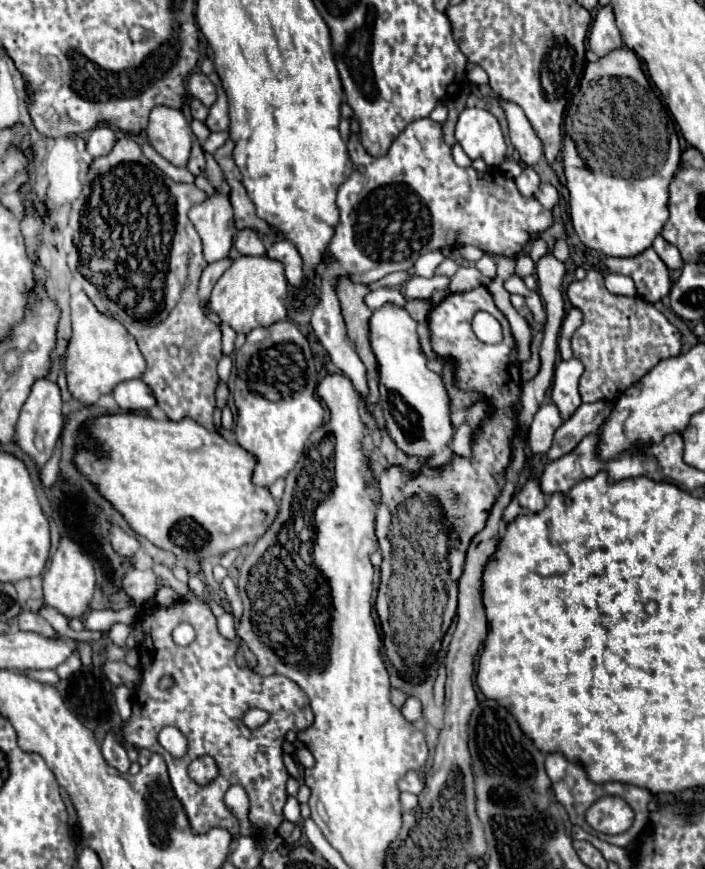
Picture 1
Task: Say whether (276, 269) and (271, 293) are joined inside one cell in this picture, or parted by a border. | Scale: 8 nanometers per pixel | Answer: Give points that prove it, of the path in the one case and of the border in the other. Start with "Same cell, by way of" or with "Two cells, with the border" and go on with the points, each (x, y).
Same cell, by way of (266, 284)

